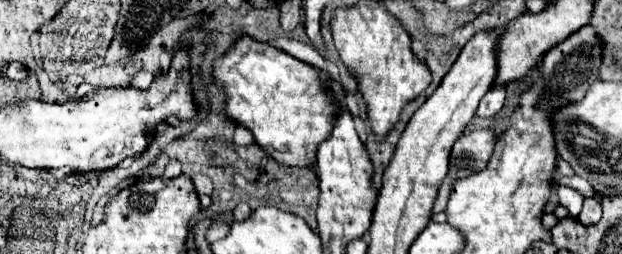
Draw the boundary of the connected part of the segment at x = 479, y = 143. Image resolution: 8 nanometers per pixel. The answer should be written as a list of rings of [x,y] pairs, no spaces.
[[[490,130],[466,132],[454,142],[454,148],[450,154],[450,170],[438,190],[438,198],[434,202],[434,212],[446,210],[446,202],[448,202],[454,180],[466,178],[474,172],[484,170],[484,166],[488,164],[490,156],[492,156],[494,142],[496,142],[496,136]]]

